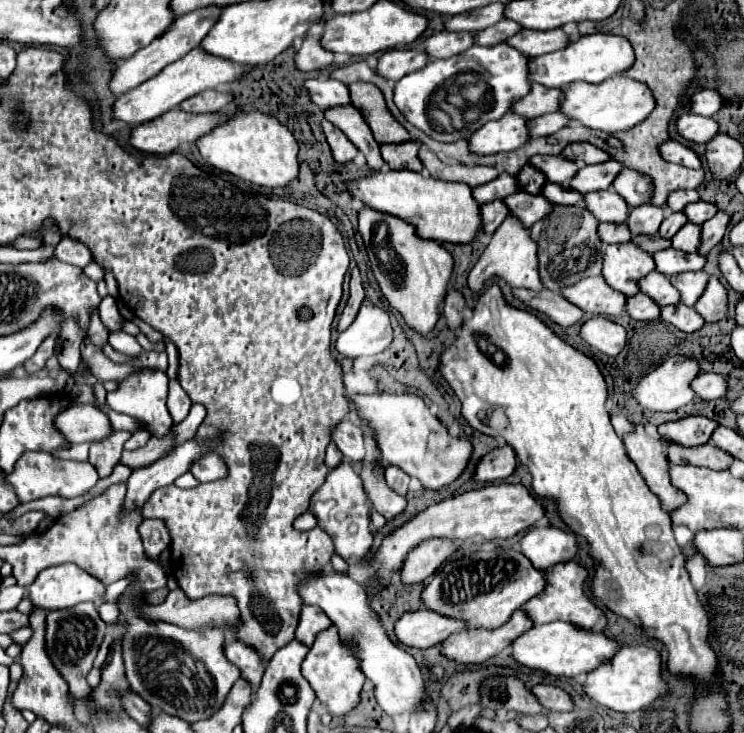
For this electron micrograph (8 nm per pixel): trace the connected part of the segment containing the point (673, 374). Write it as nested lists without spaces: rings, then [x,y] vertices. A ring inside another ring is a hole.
[[[670,357],[640,379],[632,389],[632,397],[648,411],[676,411],[694,397],[690,381],[696,375],[700,375],[700,369],[694,359]]]

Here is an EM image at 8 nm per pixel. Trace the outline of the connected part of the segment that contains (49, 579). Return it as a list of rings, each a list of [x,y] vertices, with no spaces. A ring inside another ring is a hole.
[[[76,565],[44,569],[28,589],[28,599],[42,611],[70,609],[82,601],[98,601],[104,585]]]

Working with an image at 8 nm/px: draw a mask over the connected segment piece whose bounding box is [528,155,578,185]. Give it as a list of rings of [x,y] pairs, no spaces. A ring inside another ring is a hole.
[[[530,157],[528,161],[534,169],[542,171],[548,183],[558,183],[558,185],[566,185],[566,181],[570,181],[570,177],[574,177],[574,173],[578,171],[576,165],[570,165],[570,161],[562,161],[562,157]]]

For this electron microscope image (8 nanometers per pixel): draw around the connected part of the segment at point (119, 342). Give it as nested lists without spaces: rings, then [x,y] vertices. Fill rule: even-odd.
[[[110,333],[110,345],[118,351],[118,353],[124,353],[124,355],[132,355],[132,357],[138,357],[142,353],[142,347],[138,345],[136,337],[134,335],[128,335],[128,333]]]

